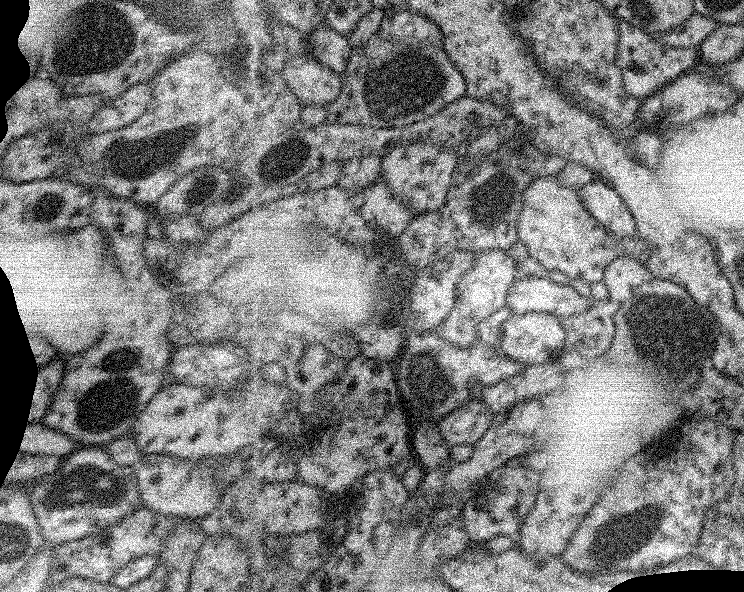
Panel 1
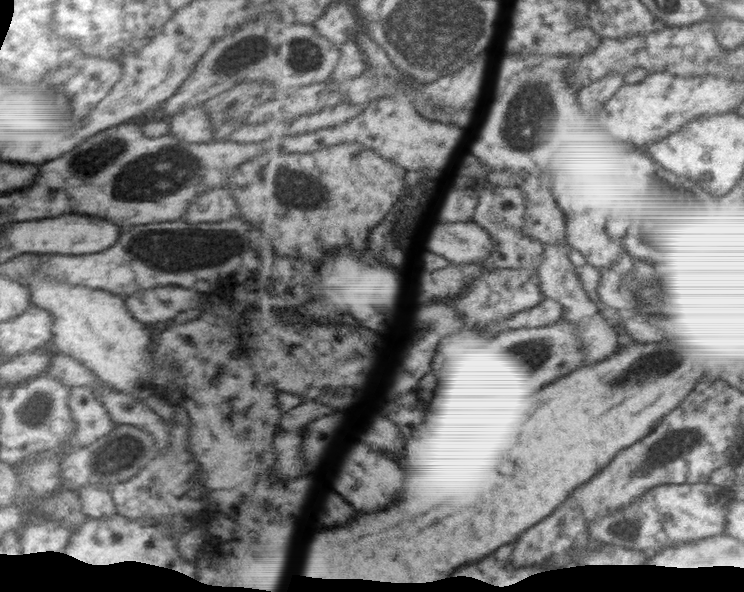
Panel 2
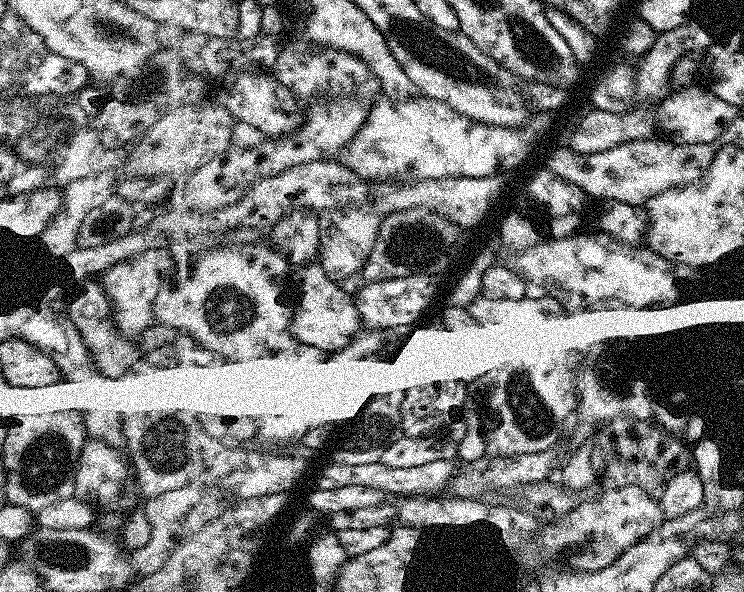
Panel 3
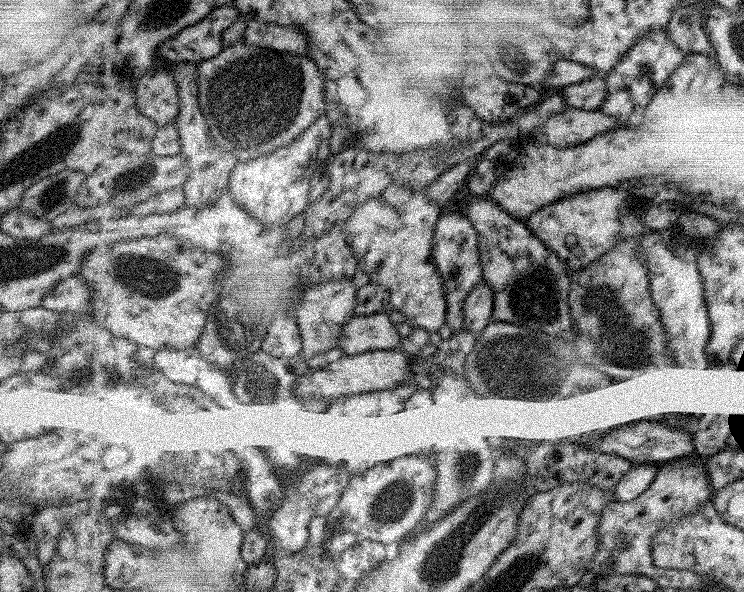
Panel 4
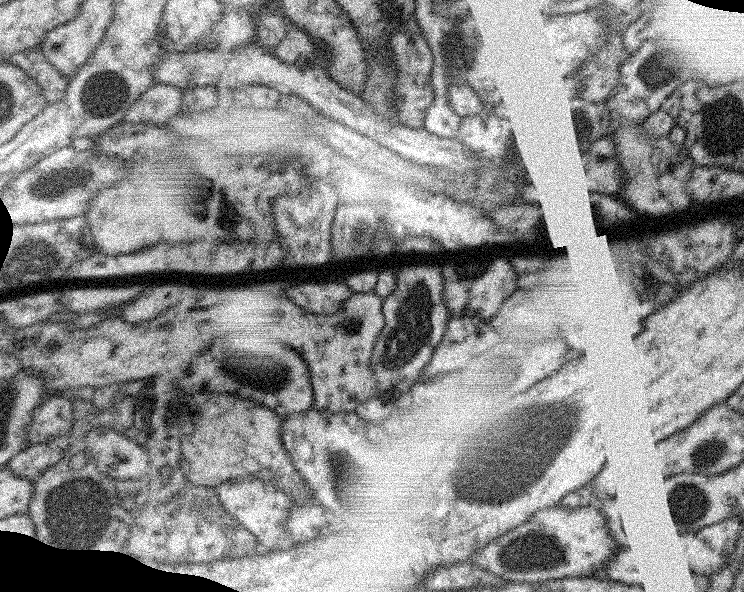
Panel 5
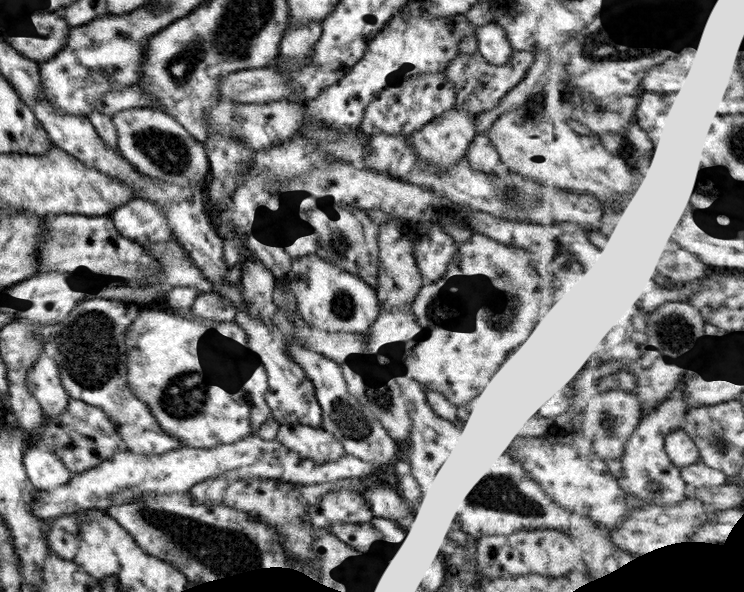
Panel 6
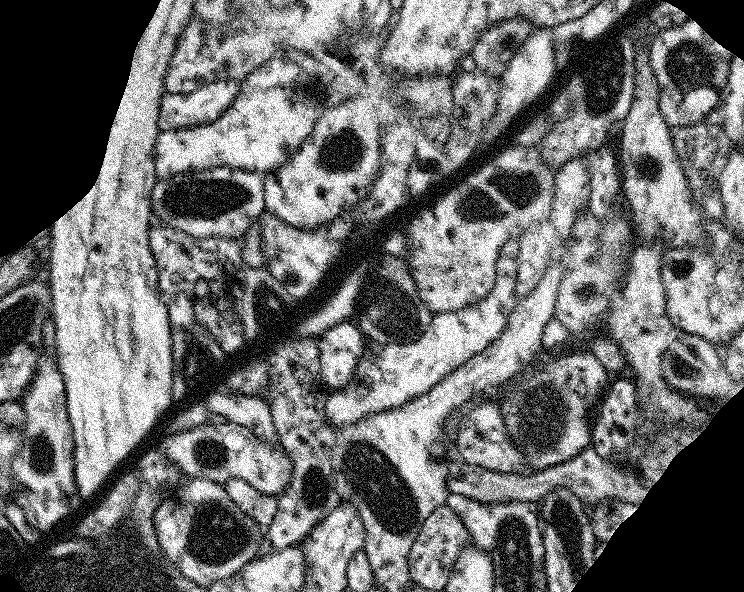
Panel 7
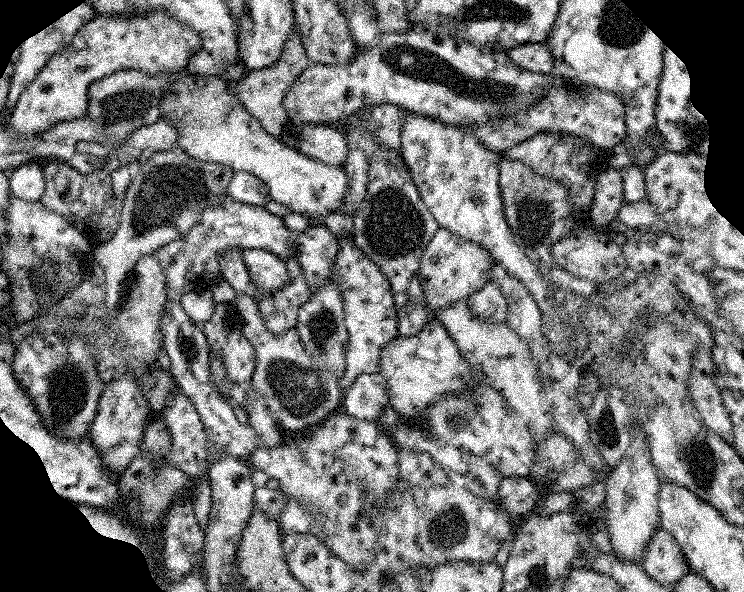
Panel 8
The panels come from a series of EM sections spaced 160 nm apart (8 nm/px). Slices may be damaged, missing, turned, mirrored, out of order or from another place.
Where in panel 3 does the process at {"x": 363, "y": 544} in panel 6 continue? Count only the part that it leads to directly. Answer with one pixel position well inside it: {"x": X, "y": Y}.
{"x": 355, "y": 542}

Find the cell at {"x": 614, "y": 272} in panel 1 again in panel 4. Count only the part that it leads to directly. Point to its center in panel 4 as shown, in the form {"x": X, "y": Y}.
{"x": 478, "y": 307}

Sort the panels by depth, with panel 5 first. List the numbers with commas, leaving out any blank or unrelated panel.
5, 7, 2, 4, 1, 8, 3, 6

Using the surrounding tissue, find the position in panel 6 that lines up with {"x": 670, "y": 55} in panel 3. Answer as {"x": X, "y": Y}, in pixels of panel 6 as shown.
{"x": 11, "y": 58}

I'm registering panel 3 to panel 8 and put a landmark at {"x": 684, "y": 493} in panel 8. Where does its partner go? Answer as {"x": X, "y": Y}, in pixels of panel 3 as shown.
{"x": 11, "y": 204}

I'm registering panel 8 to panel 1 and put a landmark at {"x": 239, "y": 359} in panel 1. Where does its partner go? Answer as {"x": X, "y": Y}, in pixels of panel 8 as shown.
{"x": 464, "y": 505}

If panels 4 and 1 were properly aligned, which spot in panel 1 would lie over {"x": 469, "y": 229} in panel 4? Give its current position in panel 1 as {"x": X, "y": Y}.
{"x": 621, "y": 197}

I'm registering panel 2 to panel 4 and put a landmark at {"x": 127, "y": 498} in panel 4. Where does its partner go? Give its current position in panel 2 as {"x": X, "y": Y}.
{"x": 297, "y": 392}

